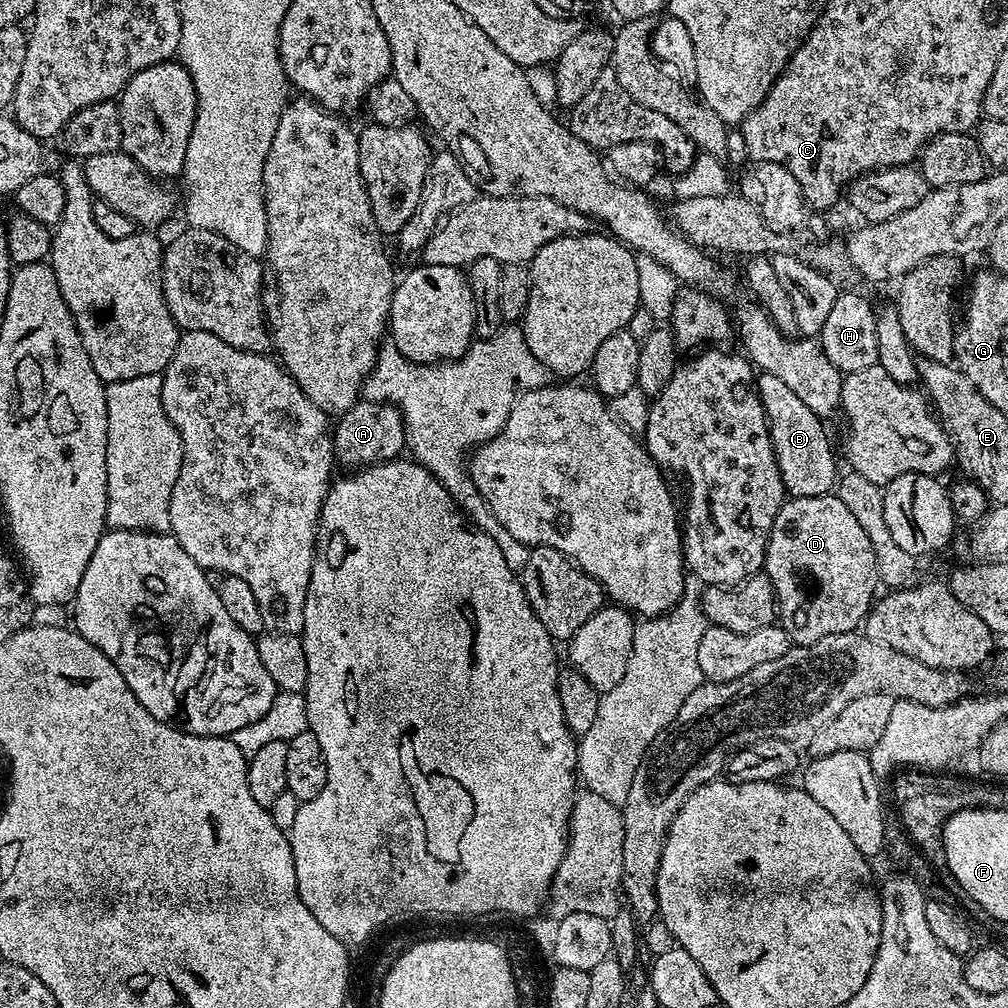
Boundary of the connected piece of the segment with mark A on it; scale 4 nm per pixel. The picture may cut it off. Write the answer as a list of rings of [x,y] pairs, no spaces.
[[[361,398],[335,421],[332,450],[335,463],[345,464],[348,470],[363,470],[373,464],[383,464],[385,460],[397,459],[405,451],[404,415],[392,404]]]

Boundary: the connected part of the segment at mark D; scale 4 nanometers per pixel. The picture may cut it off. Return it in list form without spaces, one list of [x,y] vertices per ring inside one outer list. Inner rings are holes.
[[[834,494],[785,499],[770,530],[762,572],[774,588],[778,623],[796,646],[813,644],[830,634],[857,631],[877,595],[874,546],[870,546],[870,538],[866,538],[866,530],[862,530],[854,514]]]

